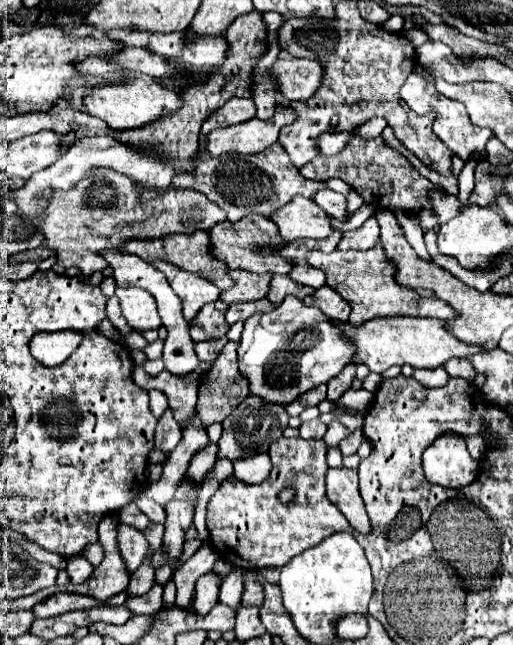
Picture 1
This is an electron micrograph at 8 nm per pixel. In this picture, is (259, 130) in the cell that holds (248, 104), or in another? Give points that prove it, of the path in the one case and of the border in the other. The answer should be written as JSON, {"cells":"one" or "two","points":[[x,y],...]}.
{"cells":"two","points":[[203,138],[213,130],[230,127],[230,125],[239,125],[256,117]]}

